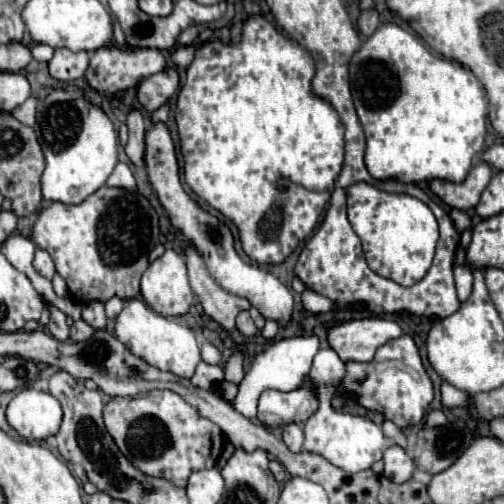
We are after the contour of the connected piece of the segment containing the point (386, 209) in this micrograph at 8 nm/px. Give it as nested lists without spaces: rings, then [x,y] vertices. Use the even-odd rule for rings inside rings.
[[[352,185],[348,187],[348,219],[362,241],[368,267],[378,275],[410,287],[430,269],[438,243],[438,223],[420,199],[406,193],[386,193],[374,185]]]

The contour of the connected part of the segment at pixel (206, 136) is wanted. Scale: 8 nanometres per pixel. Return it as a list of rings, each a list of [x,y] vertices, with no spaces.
[[[252,15],[242,29],[242,41],[236,45],[224,45],[218,41],[210,41],[198,47],[194,61],[188,67],[186,73],[186,85],[180,89],[178,93],[178,101],[176,101],[176,123],[178,123],[178,131],[180,131],[180,149],[184,155],[184,177],[188,187],[202,197],[208,205],[212,205],[214,209],[218,209],[222,215],[226,215],[228,219],[234,221],[234,225],[240,231],[240,239],[242,239],[242,247],[244,253],[260,263],[260,265],[278,265],[282,263],[318,225],[318,219],[330,199],[330,193],[334,189],[334,183],[338,177],[344,162],[344,125],[336,113],[336,109],[322,97],[312,93],[312,77],[314,77],[316,65],[312,55],[298,45],[294,39],[286,37],[284,33],[280,33],[270,21],[266,21],[262,15]]]

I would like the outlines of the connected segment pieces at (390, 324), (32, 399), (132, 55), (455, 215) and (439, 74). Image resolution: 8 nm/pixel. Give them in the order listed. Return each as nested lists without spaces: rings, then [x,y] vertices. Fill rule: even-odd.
[[[364,317],[332,327],[328,331],[328,341],[342,361],[370,361],[380,345],[400,337],[402,333],[404,331],[396,321]]]
[[[22,389],[8,403],[6,419],[20,437],[42,441],[58,433],[62,407],[58,399],[46,391]]]
[[[104,47],[92,53],[90,67],[86,71],[86,81],[92,87],[98,87],[106,93],[118,93],[120,89],[134,87],[142,79],[162,71],[166,67],[166,57],[158,49],[136,49],[136,51],[120,51],[116,47]]]
[[[452,209],[450,211],[450,217],[454,221],[454,225],[458,227],[458,231],[464,231],[470,227],[470,217],[464,213],[464,211],[458,211],[458,209]]]
[[[384,23],[352,55],[350,83],[368,139],[366,167],[374,179],[464,181],[486,137],[484,87],[468,67],[432,55],[414,33]],[[432,99],[444,101],[430,103]]]

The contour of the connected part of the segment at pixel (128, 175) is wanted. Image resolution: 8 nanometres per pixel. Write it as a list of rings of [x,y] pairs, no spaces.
[[[118,163],[114,167],[114,171],[110,173],[110,177],[106,179],[106,185],[134,191],[136,189],[136,181],[134,181],[134,175],[132,175],[132,169],[126,163]]]

